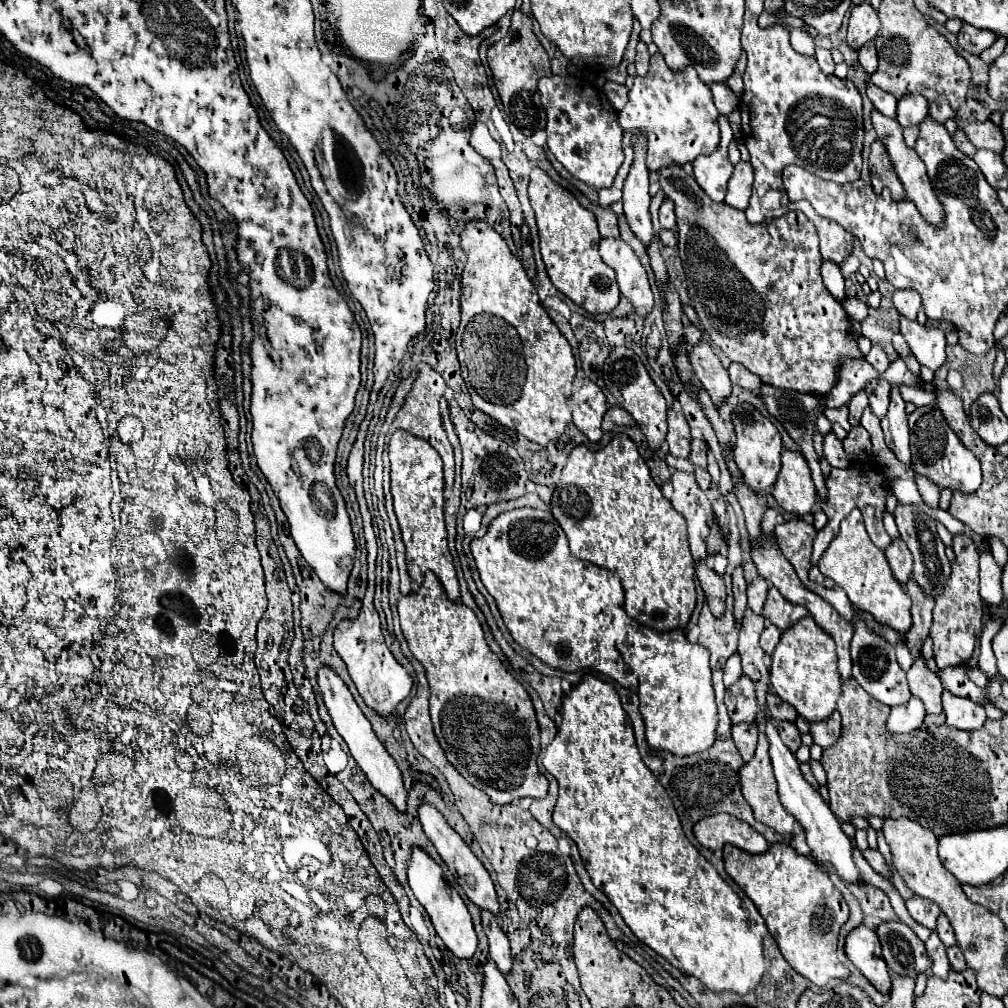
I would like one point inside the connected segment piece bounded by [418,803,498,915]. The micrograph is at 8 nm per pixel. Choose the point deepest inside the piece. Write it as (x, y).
(472, 875)

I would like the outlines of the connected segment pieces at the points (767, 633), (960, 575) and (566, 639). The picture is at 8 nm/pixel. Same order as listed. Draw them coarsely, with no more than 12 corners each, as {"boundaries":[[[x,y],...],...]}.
{"boundaries":[[[774,625],[762,631],[760,647],[768,655],[774,653],[780,631]],[[954,537],[956,563],[936,597],[930,637],[940,669],[966,665],[982,633],[978,555]],[[506,511],[470,549],[522,649],[632,687],[616,573],[548,511]]]}

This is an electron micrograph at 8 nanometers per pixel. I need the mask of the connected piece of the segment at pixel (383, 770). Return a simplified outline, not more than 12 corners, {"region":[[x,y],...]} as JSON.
{"region":[[332,667],[318,687],[368,781],[406,811],[400,769]]}

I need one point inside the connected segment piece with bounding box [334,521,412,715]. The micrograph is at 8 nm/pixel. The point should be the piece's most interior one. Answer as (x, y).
(382, 681)

